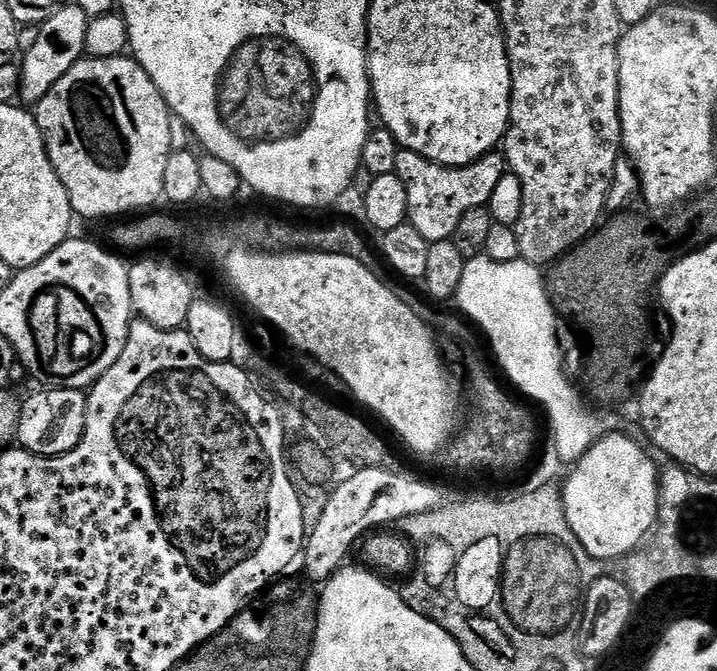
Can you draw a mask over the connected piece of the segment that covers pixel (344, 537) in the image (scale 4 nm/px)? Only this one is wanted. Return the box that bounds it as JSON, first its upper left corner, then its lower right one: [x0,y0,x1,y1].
[302,468,444,584]

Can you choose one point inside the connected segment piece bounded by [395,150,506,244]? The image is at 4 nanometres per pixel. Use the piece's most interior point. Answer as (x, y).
(438, 196)

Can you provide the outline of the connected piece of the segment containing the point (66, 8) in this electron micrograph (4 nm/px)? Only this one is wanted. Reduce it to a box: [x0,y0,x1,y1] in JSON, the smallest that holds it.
[20,2,90,106]

